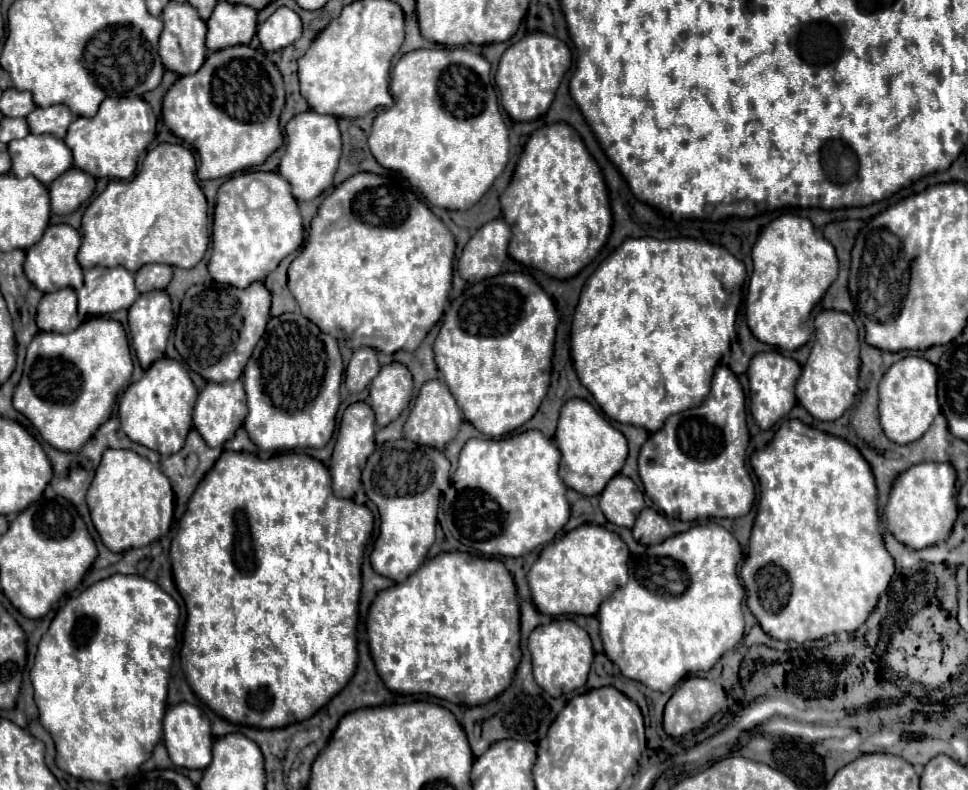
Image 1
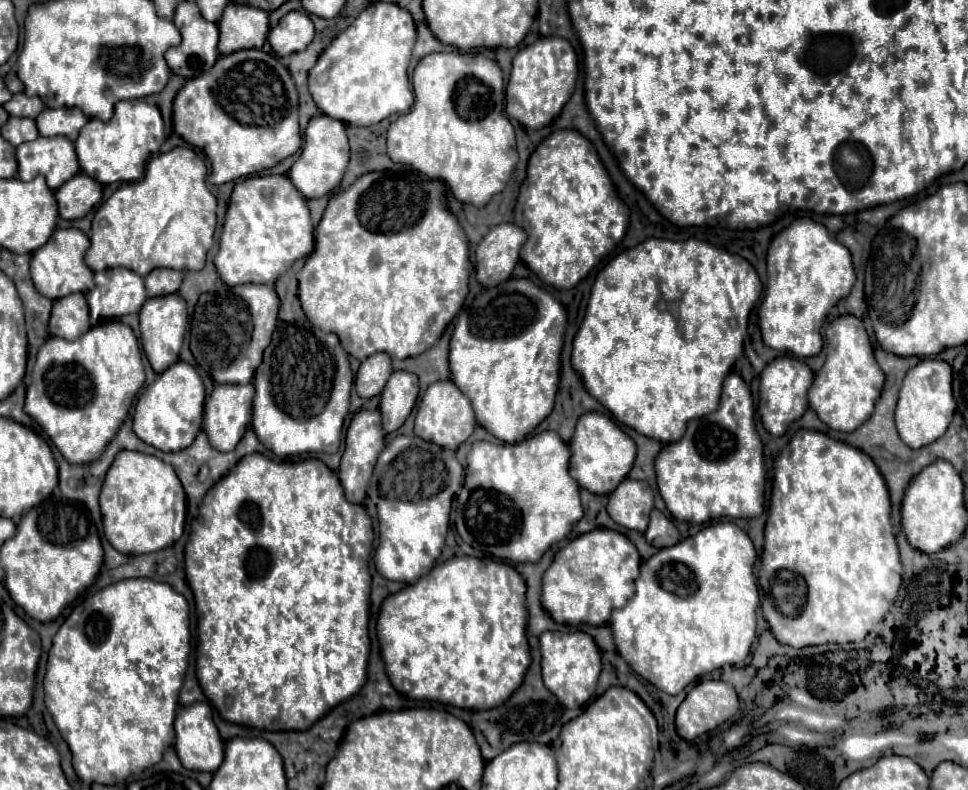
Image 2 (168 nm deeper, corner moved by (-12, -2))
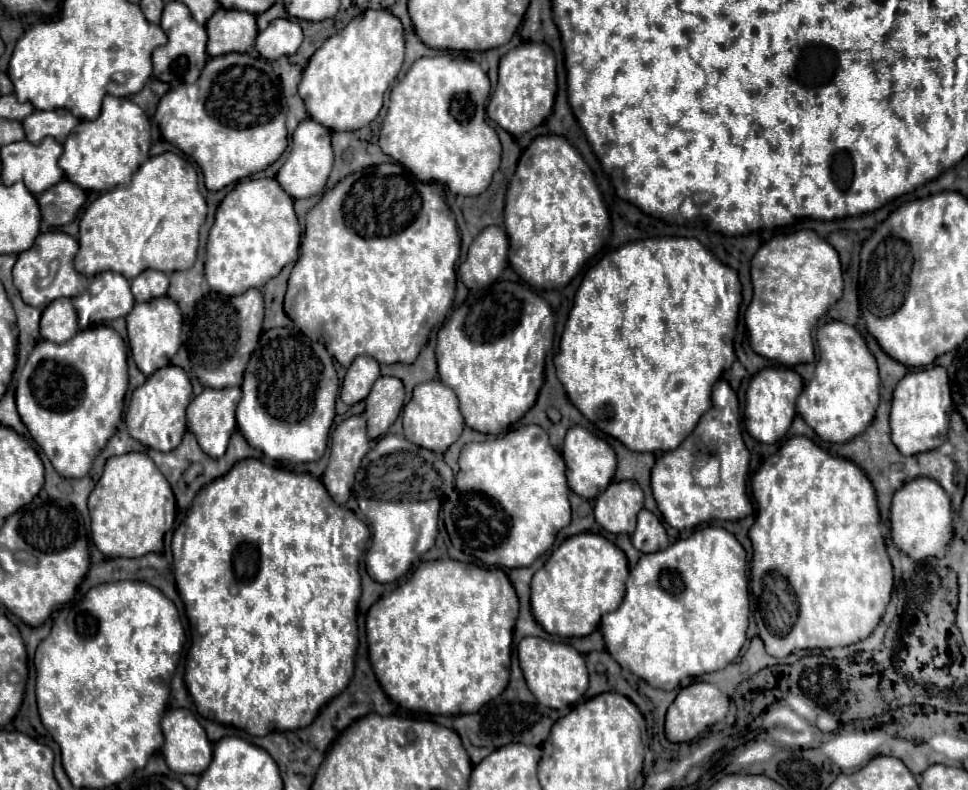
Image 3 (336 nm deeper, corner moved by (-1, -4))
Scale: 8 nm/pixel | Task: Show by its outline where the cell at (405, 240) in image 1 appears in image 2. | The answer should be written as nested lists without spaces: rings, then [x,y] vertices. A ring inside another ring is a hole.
[[[372,171],[328,201],[316,229],[314,253],[298,273],[298,297],[308,321],[336,333],[342,347],[358,361],[378,351],[396,359],[422,355],[462,309],[470,281],[468,239],[458,219],[446,209],[442,191],[446,193],[442,181],[430,181],[418,171],[406,171],[406,175]]]

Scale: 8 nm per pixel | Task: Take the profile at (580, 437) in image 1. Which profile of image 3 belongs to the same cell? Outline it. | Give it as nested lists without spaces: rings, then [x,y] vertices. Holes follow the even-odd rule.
[[[575,425],[567,431],[561,454],[567,465],[567,482],[571,491],[585,499],[595,499],[599,493],[603,493],[617,469],[617,457],[613,447],[581,425]]]

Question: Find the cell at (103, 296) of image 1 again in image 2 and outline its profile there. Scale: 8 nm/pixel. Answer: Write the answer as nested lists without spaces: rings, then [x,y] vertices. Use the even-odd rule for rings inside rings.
[[[126,267],[96,272],[94,279],[96,286],[86,293],[92,327],[138,313],[146,301],[144,279]]]

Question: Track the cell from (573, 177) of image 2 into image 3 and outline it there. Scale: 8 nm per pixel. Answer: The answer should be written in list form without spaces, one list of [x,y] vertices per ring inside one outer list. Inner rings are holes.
[[[561,135],[537,137],[523,151],[505,197],[504,225],[511,241],[508,250],[510,266],[523,281],[537,289],[565,287],[575,275],[583,271],[592,257],[602,252],[611,235],[609,213],[597,189],[593,171],[583,161],[579,151]]]

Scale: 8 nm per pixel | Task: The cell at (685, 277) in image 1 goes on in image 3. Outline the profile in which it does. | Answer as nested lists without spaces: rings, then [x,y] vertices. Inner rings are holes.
[[[663,237],[663,239],[645,239],[629,243],[609,255],[605,255],[595,267],[591,267],[575,295],[575,305],[569,313],[565,331],[561,335],[559,353],[555,355],[555,367],[557,377],[563,383],[571,403],[591,421],[595,427],[621,443],[625,443],[631,451],[651,451],[651,453],[663,453],[669,449],[677,449],[677,445],[693,431],[699,417],[709,409],[711,405],[711,387],[717,379],[721,379],[733,364],[735,352],[733,348],[733,335],[737,327],[737,315],[741,305],[741,283],[735,269],[721,263],[711,251],[707,251],[697,239],[685,239],[685,237]]]

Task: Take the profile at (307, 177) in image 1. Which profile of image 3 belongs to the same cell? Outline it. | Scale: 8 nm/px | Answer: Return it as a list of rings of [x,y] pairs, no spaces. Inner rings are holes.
[[[305,119],[301,121],[301,125],[295,129],[293,133],[293,149],[289,159],[285,161],[285,165],[279,169],[277,173],[277,181],[279,185],[285,189],[285,193],[289,193],[293,199],[301,199],[301,197],[311,197],[317,195],[325,189],[325,181],[331,173],[333,167],[333,147],[331,147],[331,131],[325,129],[323,125],[319,125],[313,119]]]

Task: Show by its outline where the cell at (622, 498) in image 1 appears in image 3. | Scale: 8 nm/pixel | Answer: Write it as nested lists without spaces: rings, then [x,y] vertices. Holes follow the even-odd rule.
[[[613,481],[595,501],[595,521],[609,533],[633,533],[637,513],[643,509],[643,491],[635,481]]]

